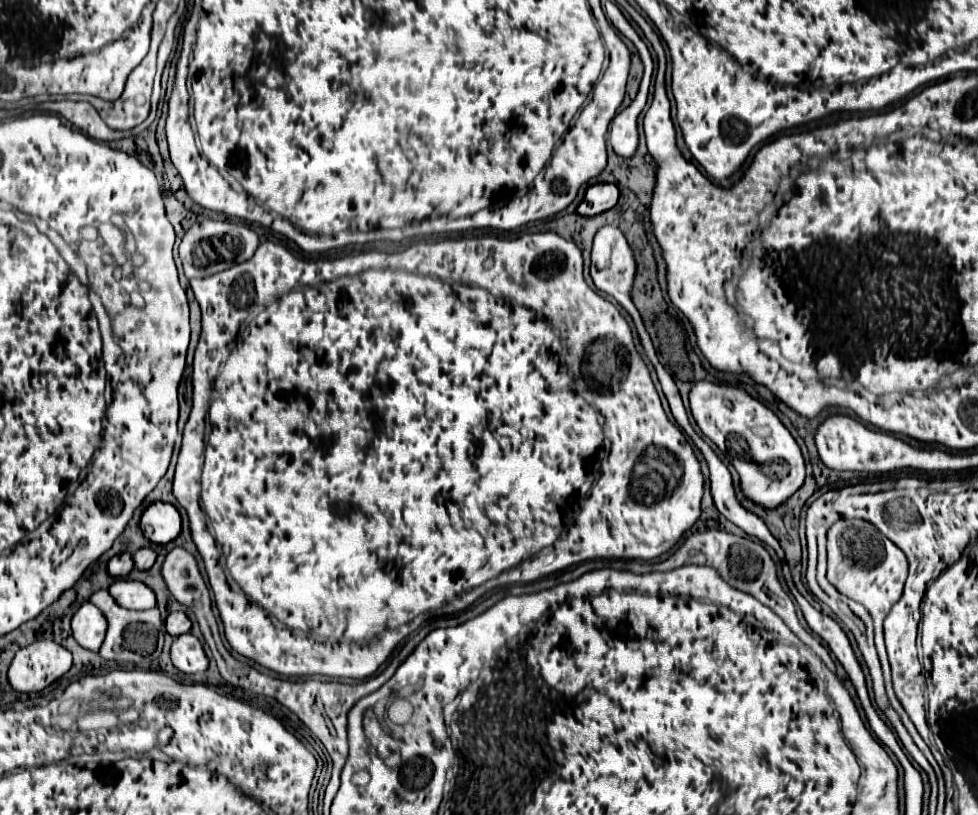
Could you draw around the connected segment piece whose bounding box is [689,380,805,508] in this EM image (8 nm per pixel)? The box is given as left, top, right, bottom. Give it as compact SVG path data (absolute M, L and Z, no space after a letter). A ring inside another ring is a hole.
M699 380L689 392L693 418L701 432L711 438L735 466L743 494L763 508L777 508L795 494L805 480L805 462L799 444L773 410L735 384Z

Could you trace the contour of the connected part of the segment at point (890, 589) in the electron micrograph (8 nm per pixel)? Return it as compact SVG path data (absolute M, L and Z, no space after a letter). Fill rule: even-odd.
M841 518L837 520L831 530L829 530L829 540L827 540L827 580L845 596L853 598L855 602L863 604L873 622L875 622L875 646L879 652L879 660L883 666L883 676L885 676L885 688L887 688L887 696L891 706L897 710L897 714L901 716L901 722L905 724L905 728L909 730L913 742L919 746L919 750L927 756L927 760L935 766L935 760L931 756L931 750L927 748L927 744L921 740L921 736L917 734L913 722L909 720L909 716L905 714L901 702L897 700L895 692L893 692L893 684L891 684L891 670L889 670L889 662L887 662L887 652L885 652L885 644L883 644L883 618L889 614L891 606L901 598L903 594L903 584L907 578L907 558L903 554L903 550L899 550L887 536L883 536L871 522L865 520L853 520L853 518Z

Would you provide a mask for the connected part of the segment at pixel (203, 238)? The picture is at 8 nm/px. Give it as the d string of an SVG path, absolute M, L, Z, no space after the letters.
M203 220L193 224L181 244L179 244L179 258L183 262L185 276L191 278L207 278L217 272L223 272L231 268L233 264L247 262L259 246L259 236L247 228L241 222L229 222L229 220Z

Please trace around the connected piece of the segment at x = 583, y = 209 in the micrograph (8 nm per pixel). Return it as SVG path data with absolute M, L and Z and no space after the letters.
M595 184L585 192L583 202L577 212L581 216L597 216L601 212L611 210L619 200L619 188L615 184Z

